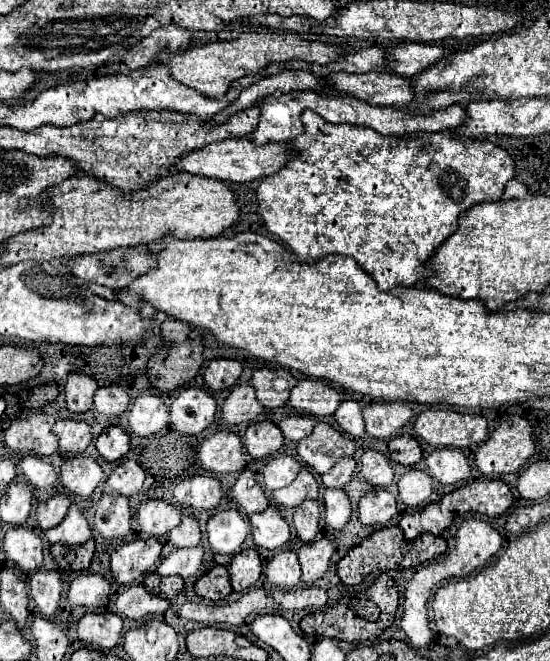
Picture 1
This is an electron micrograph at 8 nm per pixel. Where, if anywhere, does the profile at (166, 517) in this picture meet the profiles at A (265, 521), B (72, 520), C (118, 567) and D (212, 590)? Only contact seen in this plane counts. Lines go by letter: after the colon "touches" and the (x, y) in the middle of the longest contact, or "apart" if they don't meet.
A: apart
B: apart
C: touches (149, 536)
D: apart

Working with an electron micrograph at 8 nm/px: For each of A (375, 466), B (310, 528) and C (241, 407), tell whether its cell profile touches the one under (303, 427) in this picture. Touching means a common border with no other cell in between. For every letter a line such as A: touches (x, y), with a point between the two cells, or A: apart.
A: apart
B: apart
C: apart

